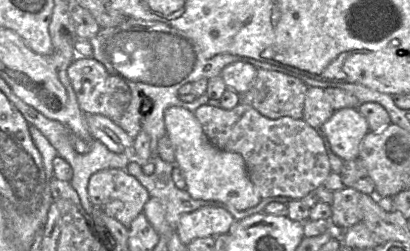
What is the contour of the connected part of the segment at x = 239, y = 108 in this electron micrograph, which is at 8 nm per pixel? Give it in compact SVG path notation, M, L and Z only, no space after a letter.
M239 103L229 110L206 104L197 108L194 114L212 145L223 151L236 152L242 155L249 178L261 199L285 196L291 201L300 200L319 186L324 185L326 178L332 172L320 130L311 127L304 119L291 117L270 119L260 114L252 106L243 103Z

